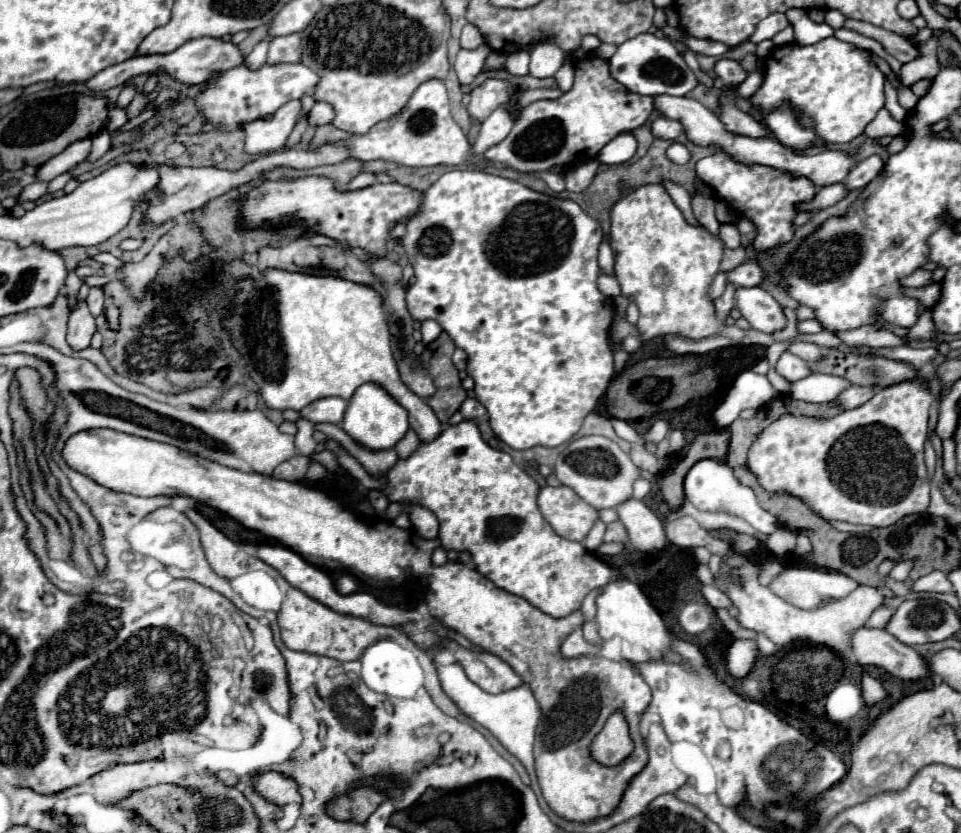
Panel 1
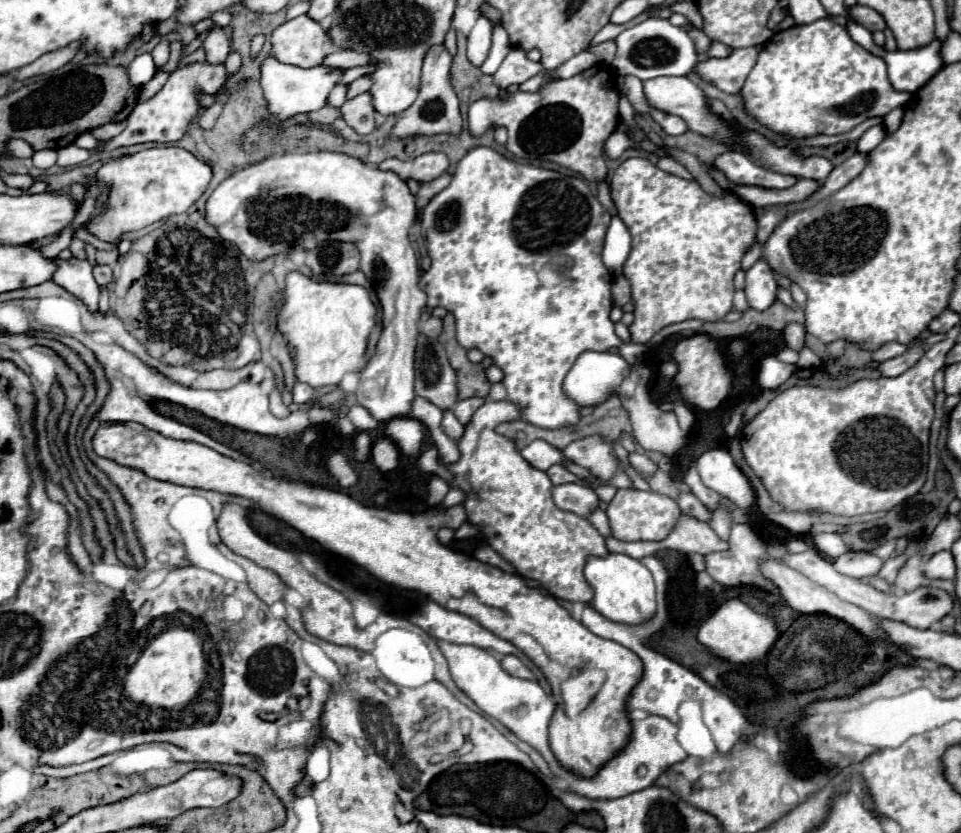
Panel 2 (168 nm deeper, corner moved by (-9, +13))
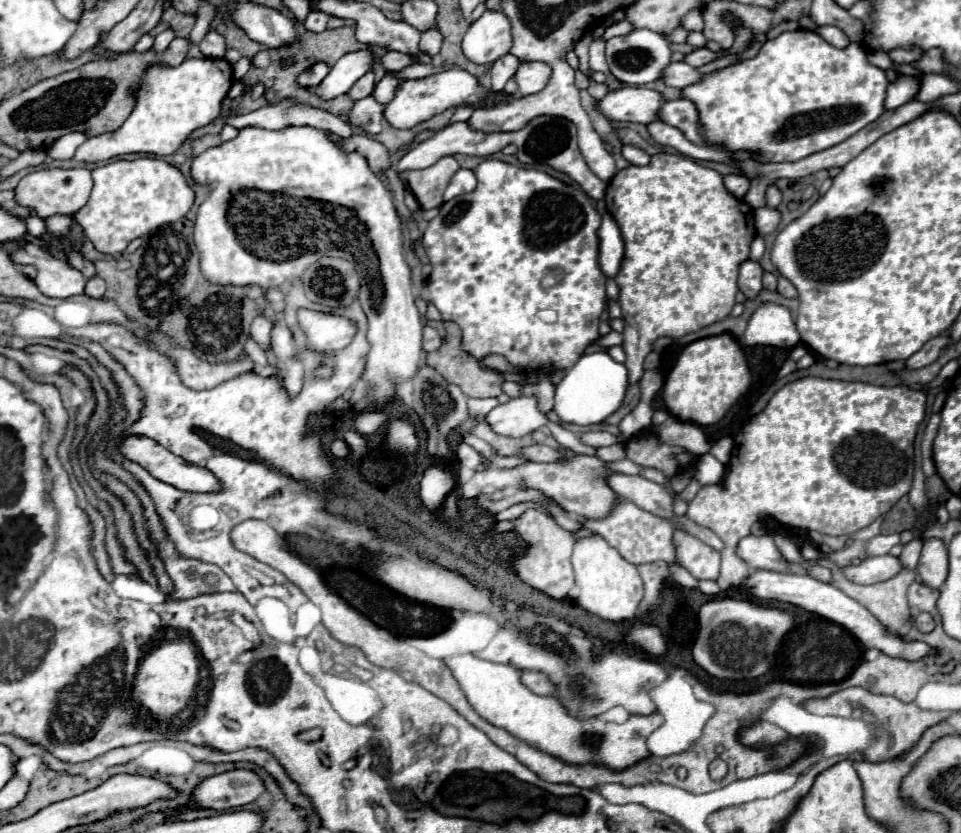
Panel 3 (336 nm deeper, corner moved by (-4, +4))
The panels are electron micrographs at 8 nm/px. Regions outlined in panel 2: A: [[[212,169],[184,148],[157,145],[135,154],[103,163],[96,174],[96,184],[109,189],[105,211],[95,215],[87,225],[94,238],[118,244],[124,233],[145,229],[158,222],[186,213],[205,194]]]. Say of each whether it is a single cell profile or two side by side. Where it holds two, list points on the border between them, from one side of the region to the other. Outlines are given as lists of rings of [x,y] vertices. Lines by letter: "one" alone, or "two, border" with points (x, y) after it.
A: one

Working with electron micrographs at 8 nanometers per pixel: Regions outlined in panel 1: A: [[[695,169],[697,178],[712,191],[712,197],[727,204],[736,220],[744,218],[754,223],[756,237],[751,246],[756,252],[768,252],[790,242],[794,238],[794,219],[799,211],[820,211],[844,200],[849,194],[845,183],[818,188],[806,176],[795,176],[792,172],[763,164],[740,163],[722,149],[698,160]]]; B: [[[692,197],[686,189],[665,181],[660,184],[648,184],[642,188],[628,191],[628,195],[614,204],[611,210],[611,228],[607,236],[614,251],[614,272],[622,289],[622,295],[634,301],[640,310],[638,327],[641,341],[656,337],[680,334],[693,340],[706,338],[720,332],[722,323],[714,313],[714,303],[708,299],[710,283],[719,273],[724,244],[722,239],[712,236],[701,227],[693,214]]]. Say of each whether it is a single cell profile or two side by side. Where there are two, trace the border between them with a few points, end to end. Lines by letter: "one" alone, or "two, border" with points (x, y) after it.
A: two, border (818, 188), (810, 200), (798, 207), (799, 210)
B: two, border (663, 185), (683, 217), (691, 225), (700, 227)

